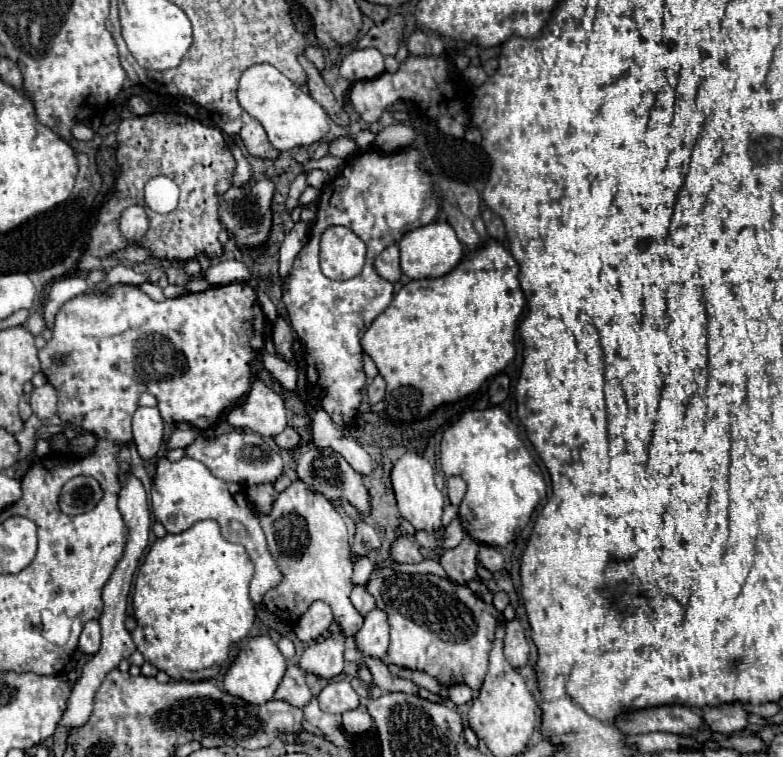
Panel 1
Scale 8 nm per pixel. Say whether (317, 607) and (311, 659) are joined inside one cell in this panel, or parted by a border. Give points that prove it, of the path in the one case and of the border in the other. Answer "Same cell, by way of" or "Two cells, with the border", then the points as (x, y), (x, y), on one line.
Two cells, with the border (307, 644), (310, 642), (315, 643), (316, 640), (325, 639), (325, 637), (329, 635), (330, 626), (334, 622)

